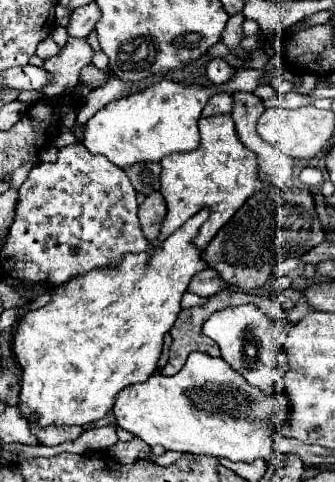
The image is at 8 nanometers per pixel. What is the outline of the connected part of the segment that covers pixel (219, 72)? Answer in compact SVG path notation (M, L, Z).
M222 57L213 58L206 66L206 74L214 84L224 84L234 74L234 68Z

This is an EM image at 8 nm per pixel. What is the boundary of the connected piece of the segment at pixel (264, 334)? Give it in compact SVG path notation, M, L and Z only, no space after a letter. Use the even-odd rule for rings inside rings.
M244 304L236 308L224 308L220 312L214 312L206 322L202 332L212 338L220 350L222 358L238 370L250 384L262 388L266 394L272 394L274 382L280 376L278 370L278 354L284 348L284 340L294 324L286 320L272 320L266 316L256 304Z

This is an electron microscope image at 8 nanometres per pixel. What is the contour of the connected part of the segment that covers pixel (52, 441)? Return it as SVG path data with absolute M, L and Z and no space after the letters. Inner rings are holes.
M36 420L30 422L30 430L32 434L38 438L40 444L46 444L46 446L56 446L56 444L62 444L66 440L76 440L80 434L82 434L82 426L68 426L68 428L60 428L60 426L48 426L48 428L40 428L36 424Z

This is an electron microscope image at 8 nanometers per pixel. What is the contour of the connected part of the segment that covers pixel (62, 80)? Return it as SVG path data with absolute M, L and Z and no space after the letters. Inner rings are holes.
M68 38L66 46L62 46L56 56L50 56L44 60L44 68L52 72L54 78L40 94L44 98L56 98L56 96L70 94L78 84L80 70L92 64L92 56L94 56L94 50L88 38L84 40Z

